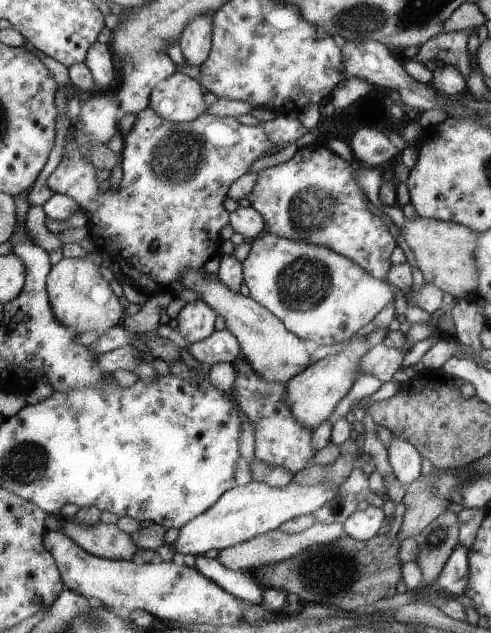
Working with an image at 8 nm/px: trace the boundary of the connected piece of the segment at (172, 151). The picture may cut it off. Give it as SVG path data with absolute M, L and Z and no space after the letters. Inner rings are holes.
M147 107L136 115L133 129L124 137L124 150L121 153L123 175L119 187L99 193L97 169L78 150L72 140L73 130L73 126L70 127L65 155L51 173L47 185L55 193L73 197L81 205L80 209L91 211L93 216L87 226L98 253L105 251L111 254L120 264L123 277L148 297L173 281L178 283L185 272L203 269L211 257L217 256L221 247L219 233L230 218L229 212L223 207L229 185L239 179L255 159L265 156L267 151L275 147L261 126L245 125L233 116L217 117L205 112L190 122L172 122ZM153 241L158 241L157 248L153 248Z

